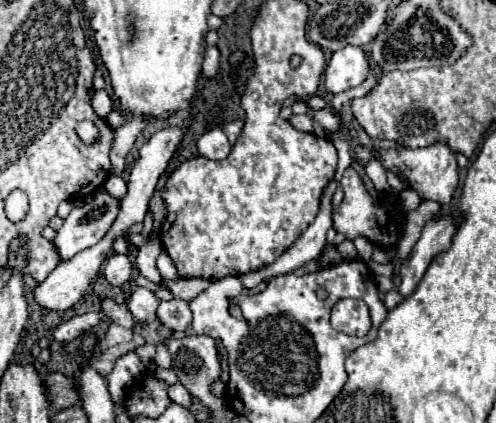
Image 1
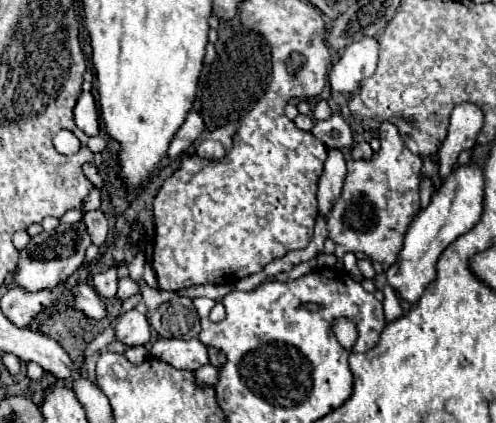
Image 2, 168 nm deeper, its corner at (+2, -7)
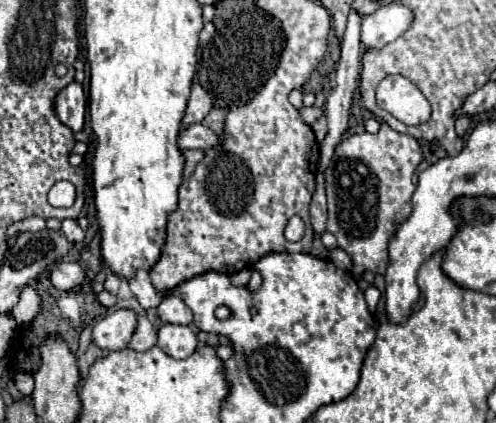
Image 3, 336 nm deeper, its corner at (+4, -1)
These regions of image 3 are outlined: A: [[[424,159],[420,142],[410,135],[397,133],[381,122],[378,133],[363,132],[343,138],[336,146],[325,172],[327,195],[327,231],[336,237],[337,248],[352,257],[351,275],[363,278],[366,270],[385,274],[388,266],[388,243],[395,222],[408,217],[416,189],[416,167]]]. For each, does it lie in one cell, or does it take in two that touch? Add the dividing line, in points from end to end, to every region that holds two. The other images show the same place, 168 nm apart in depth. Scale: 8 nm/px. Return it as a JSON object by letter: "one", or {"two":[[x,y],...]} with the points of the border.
{"A":"one"}

